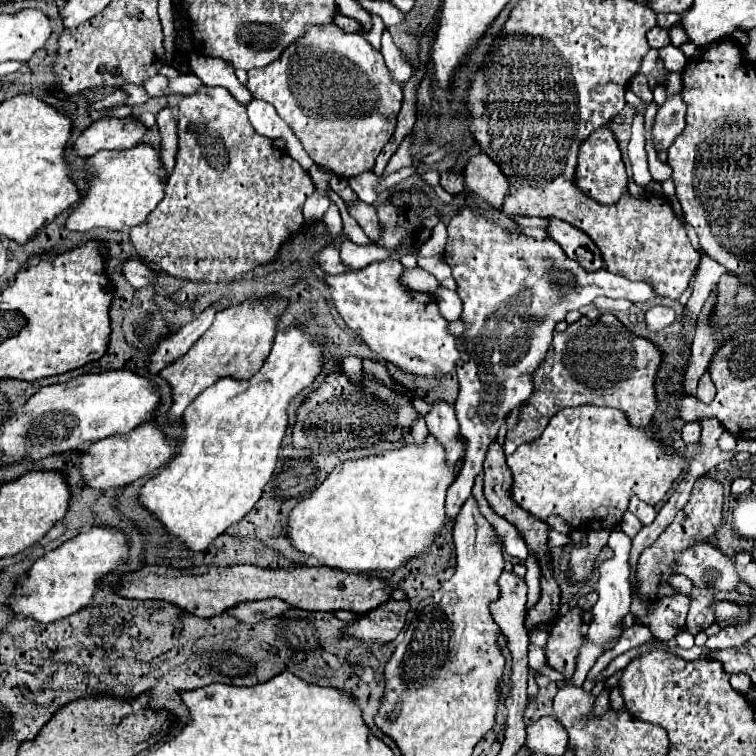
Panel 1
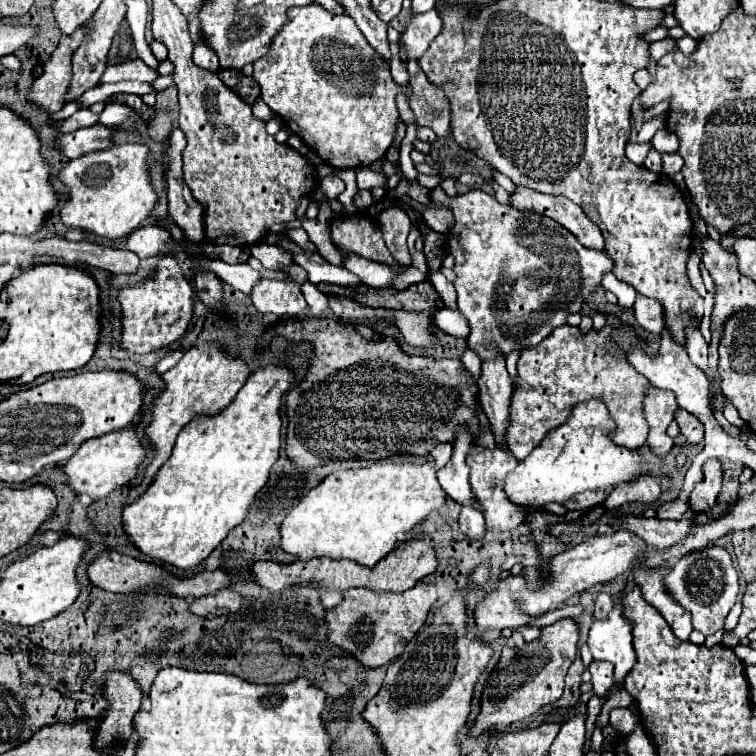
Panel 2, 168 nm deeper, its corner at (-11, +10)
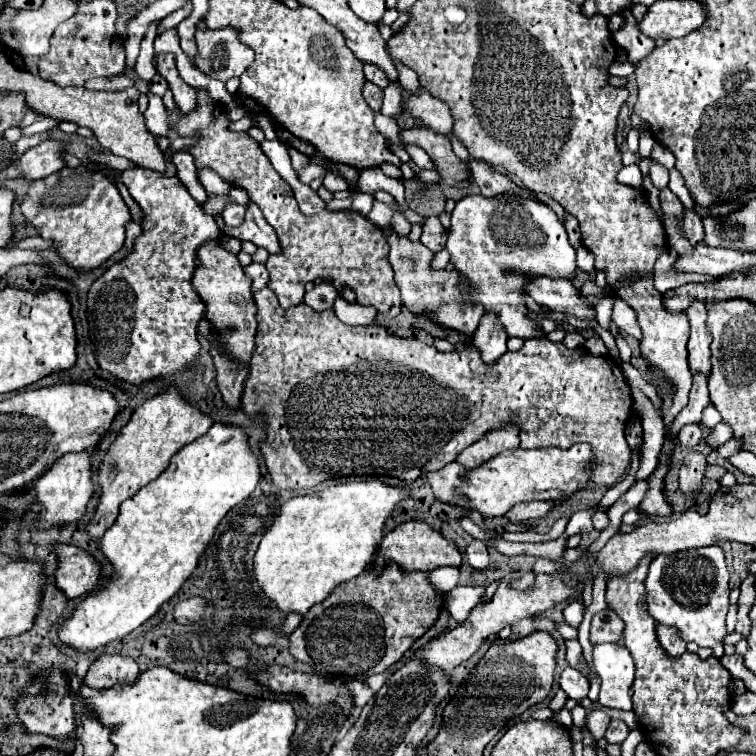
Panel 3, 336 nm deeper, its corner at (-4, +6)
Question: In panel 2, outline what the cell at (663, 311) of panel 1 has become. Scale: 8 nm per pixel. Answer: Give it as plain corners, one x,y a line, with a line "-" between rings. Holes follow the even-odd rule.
637,296
633,310
635,310
637,324
643,330
653,332
653,334
661,334
665,330
667,320
663,316
663,306
659,306
659,300
651,300
647,296

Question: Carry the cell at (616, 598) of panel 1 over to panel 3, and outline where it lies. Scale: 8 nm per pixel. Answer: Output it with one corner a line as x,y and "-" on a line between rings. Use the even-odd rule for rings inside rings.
596,644
594,668
602,680
600,704
604,708
632,710
630,688
634,682
634,660
626,646
620,644

